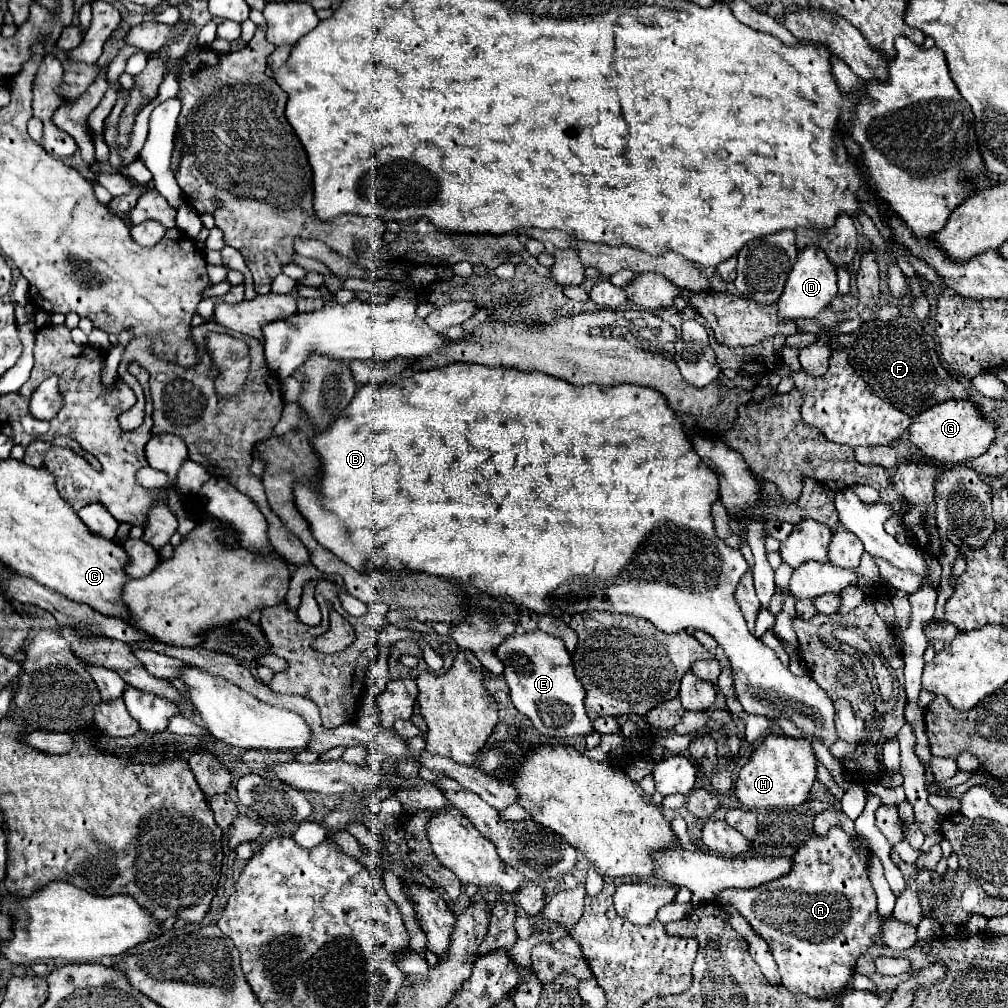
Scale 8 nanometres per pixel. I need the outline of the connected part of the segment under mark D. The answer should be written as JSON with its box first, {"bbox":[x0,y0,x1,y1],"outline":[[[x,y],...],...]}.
{"bbox":[778,246,836,320],"outline":[[[808,246],[798,252],[798,260],[788,274],[784,292],[778,300],[778,318],[780,320],[800,320],[816,318],[836,296],[836,270],[828,262],[826,254],[818,246]]]}

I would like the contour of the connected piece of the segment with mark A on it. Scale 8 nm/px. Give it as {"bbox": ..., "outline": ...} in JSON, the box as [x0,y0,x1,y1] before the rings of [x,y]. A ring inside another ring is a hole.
{"bbox":[716,828,916,998],"outline":[[[830,828],[826,836],[812,836],[794,854],[794,872],[788,876],[762,884],[758,888],[728,888],[716,900],[730,902],[750,922],[750,926],[768,942],[770,952],[778,964],[782,984],[798,994],[810,998],[834,998],[852,980],[856,960],[878,940],[886,940],[892,950],[906,950],[916,942],[916,926],[904,924],[894,916],[882,918],[876,908],[876,892],[868,880],[868,846],[856,838],[848,838],[842,828]]]}

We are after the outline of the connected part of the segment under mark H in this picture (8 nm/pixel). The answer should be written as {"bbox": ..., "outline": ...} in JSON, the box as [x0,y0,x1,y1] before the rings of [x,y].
{"bbox":[736,734,816,808],"outline":[[[768,734],[758,750],[752,752],[750,760],[742,766],[736,782],[736,796],[744,808],[790,808],[798,806],[808,798],[808,792],[816,780],[816,754],[808,740]]]}

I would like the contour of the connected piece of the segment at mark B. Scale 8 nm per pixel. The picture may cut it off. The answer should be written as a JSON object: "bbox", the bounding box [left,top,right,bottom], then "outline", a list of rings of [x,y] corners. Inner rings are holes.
{"bbox":[294,362,838,748],"outline":[[[452,362],[448,366],[416,372],[408,368],[400,374],[398,382],[372,382],[358,388],[352,402],[346,406],[344,416],[330,424],[330,428],[324,428],[315,434],[312,448],[322,464],[322,480],[318,480],[314,488],[310,488],[310,484],[294,484],[294,504],[298,504],[298,512],[306,516],[314,538],[324,548],[334,552],[340,560],[346,560],[346,564],[350,564],[352,568],[367,572],[378,568],[394,582],[404,582],[404,576],[410,572],[452,578],[474,584],[478,590],[494,596],[494,600],[498,600],[500,604],[528,608],[532,612],[550,614],[556,618],[564,614],[574,616],[576,612],[592,608],[646,618],[658,630],[668,634],[688,628],[704,630],[712,634],[716,642],[724,648],[732,668],[734,690],[746,712],[766,718],[788,718],[798,730],[816,736],[828,748],[836,742],[838,734],[834,726],[832,698],[810,676],[794,676],[780,662],[774,650],[770,650],[754,634],[750,634],[734,598],[734,590],[750,566],[740,550],[726,546],[714,534],[710,506],[718,498],[718,478],[694,452],[686,430],[682,428],[674,410],[670,410],[670,406],[666,404],[666,398],[652,388],[632,384],[622,384],[614,388],[590,384],[578,388],[542,372],[522,372],[504,366],[492,368],[472,362]],[[376,553],[378,558],[372,562],[371,557]]]}

